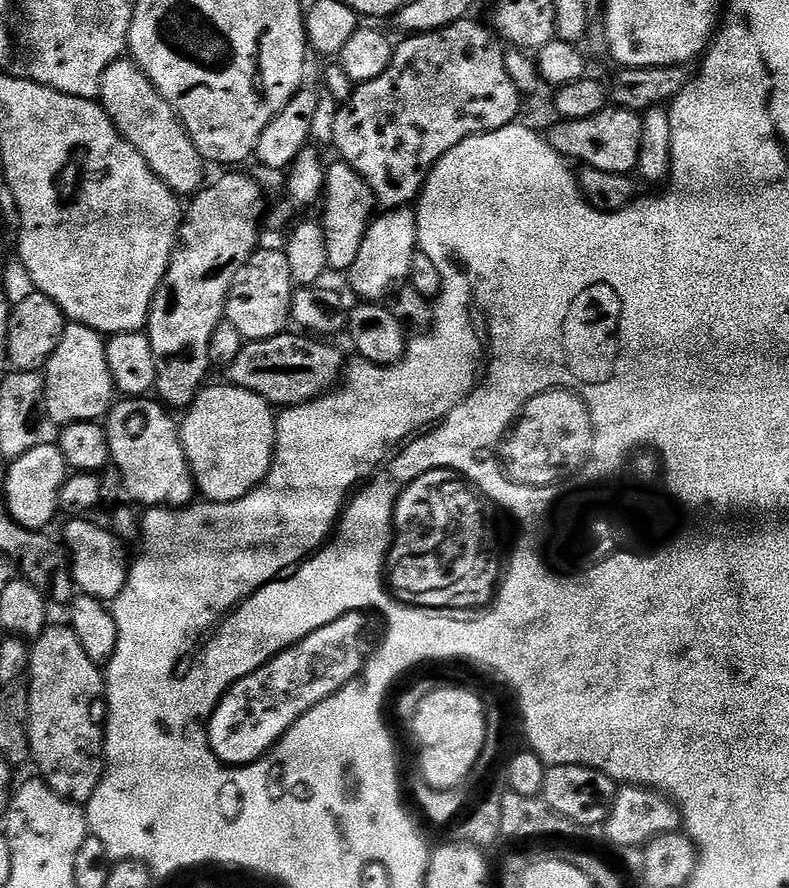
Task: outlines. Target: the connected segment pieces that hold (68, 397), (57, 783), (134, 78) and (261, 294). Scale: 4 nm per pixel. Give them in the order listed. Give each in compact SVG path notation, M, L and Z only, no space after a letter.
M69 323L58 342L58 350L50 354L44 365L42 375L45 410L52 424L63 426L87 420L100 422L107 417L114 403L114 385L108 365L108 345L101 333L84 324Z
M67 623L56 624L45 628L41 636L35 637L34 643L31 645L28 654L28 675L26 677L26 687L28 690L28 750L30 753L31 763L36 763L39 775L45 784L48 784L62 798L73 800L75 804L81 806L87 805L88 800L94 794L94 790L98 786L98 782L104 777L104 728L96 725L96 703L101 703L102 697L106 692L106 680L102 675L101 669L94 663L90 662L90 658L86 654L86 650L82 650L82 642L78 642L78 634L74 634L74 630Z
M121 58L109 66L106 74L102 74L98 100L127 144L142 154L154 175L163 180L164 185L177 197L191 197L205 187L204 157L176 117L176 111L164 101L162 94L158 94L150 78L146 78L135 60Z
M261 247L238 270L238 278L234 278L228 301L224 304L224 315L227 323L242 334L245 341L274 338L289 327L292 314L292 293L294 285L290 274L290 262L286 262L286 254L279 248Z

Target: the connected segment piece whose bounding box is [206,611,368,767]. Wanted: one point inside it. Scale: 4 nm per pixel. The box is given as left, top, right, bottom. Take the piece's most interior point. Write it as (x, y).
(256, 712)

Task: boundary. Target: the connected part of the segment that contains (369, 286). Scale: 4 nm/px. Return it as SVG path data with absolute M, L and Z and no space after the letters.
M411 207L381 211L368 225L362 238L362 247L358 250L358 258L354 258L354 266L346 273L349 286L364 302L380 302L391 297L393 291L408 280L410 262L414 260L419 243L418 222Z

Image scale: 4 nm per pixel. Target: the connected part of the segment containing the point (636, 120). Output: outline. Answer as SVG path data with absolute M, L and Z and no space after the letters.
M605 106L590 118L556 122L556 125L546 132L546 139L561 157L572 162L577 160L577 165L606 170L610 174L628 174L639 162L642 128L643 122L637 113L627 112L625 108Z

